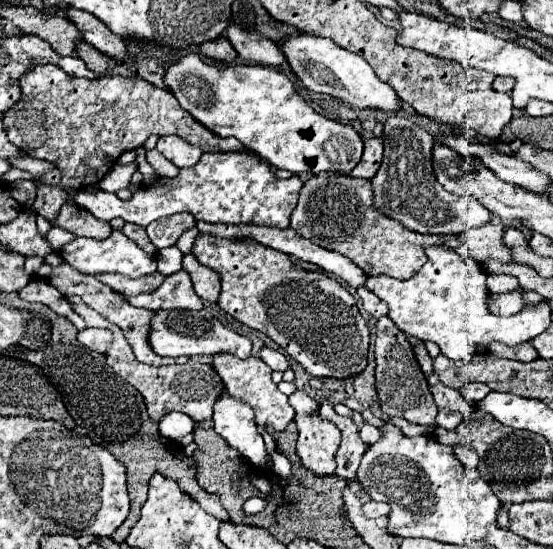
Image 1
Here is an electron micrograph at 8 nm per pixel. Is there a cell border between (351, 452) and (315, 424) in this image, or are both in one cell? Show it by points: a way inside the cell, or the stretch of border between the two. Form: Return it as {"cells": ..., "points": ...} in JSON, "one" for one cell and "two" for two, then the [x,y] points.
{"cells":"two","points":[[319,404],[322,418],[332,422],[342,433],[341,444],[336,452],[337,468],[335,474]]}

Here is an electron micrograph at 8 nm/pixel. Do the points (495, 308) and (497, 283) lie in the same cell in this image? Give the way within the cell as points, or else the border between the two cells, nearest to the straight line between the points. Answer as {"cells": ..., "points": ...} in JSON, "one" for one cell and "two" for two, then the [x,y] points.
{"cells":"two","points":[[489,293],[505,294],[506,292],[513,292],[515,289],[520,288]]}

